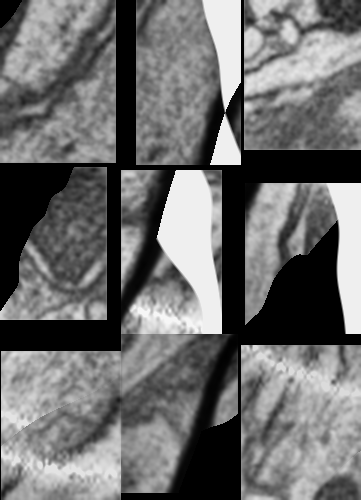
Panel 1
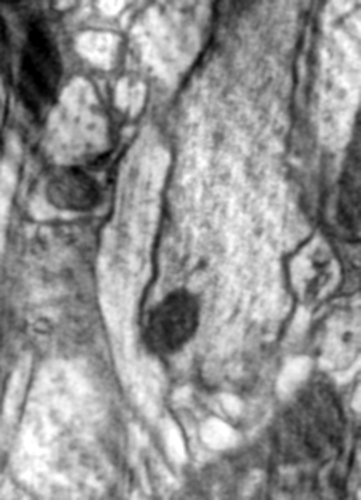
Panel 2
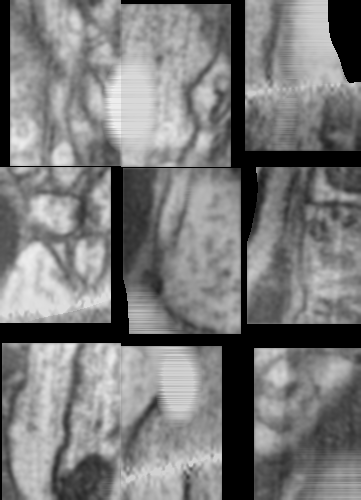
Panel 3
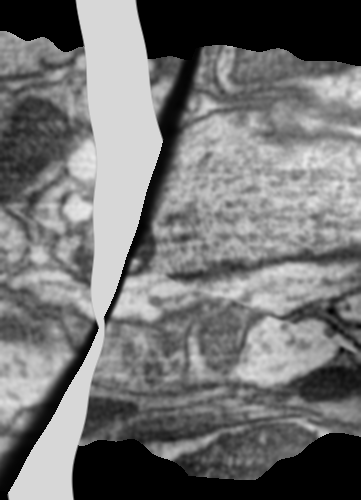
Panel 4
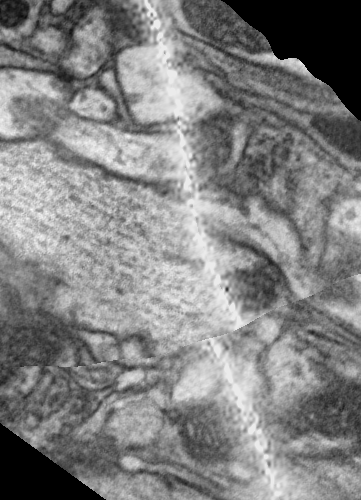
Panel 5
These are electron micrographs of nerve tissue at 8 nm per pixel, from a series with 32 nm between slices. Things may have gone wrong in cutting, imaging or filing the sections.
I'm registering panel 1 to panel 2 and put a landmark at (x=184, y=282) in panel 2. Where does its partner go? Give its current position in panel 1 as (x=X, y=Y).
(x=355, y=467)

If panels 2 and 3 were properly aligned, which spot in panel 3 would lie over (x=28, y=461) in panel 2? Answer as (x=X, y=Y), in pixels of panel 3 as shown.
(x=183, y=287)

